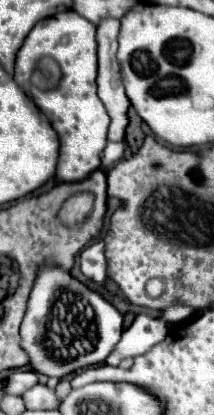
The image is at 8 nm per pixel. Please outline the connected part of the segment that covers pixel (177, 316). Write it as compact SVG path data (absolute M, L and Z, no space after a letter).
M174 304L174 306L170 306L170 308L166 308L166 310L162 312L162 318L164 318L166 322L174 324L174 322L182 322L182 320L190 318L190 314L192 314L192 312L194 312L194 310L192 310L192 308L188 308L188 306Z

